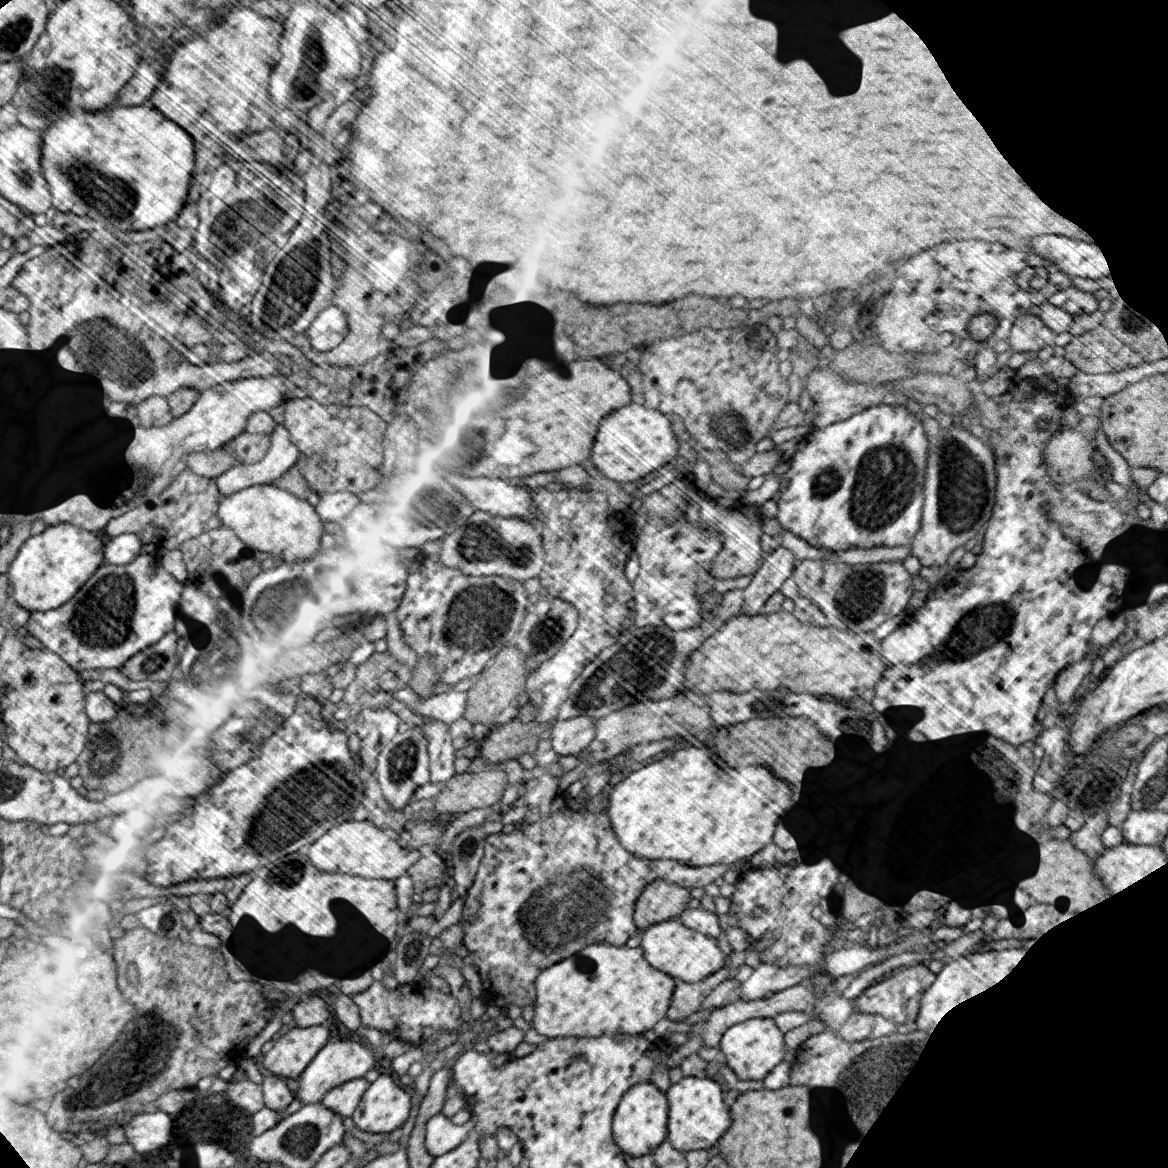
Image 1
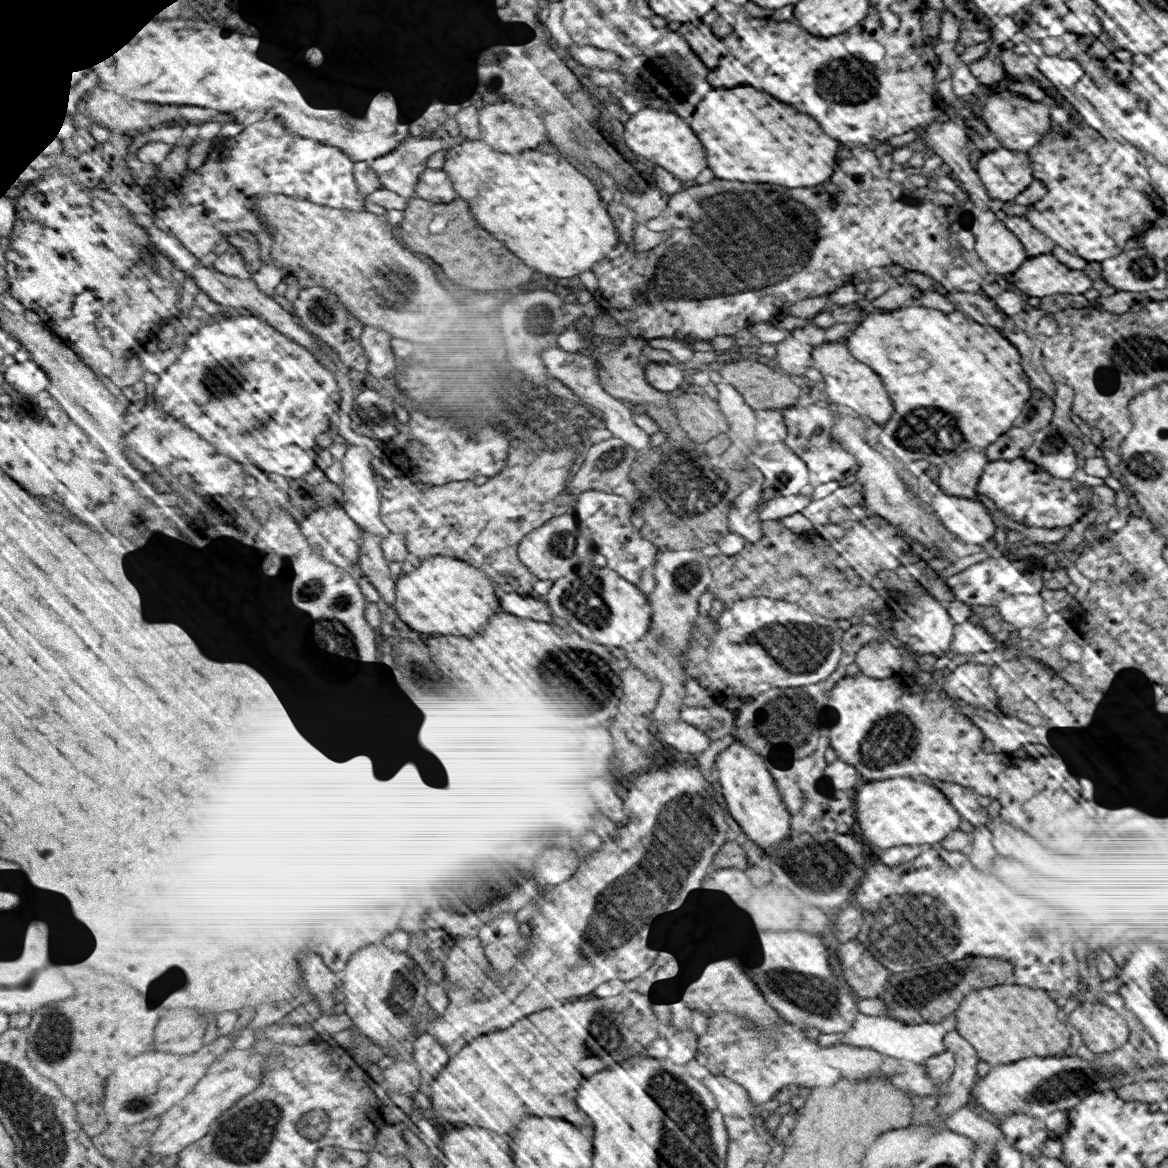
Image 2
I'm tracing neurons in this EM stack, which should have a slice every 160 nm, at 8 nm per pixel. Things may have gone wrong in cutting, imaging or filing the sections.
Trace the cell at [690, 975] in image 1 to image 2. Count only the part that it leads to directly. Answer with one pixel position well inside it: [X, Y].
[668, 141]

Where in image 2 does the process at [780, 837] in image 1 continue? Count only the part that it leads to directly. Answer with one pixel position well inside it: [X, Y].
[509, 126]

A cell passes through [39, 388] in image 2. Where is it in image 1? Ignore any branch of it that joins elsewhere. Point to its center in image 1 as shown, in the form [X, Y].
[1030, 333]

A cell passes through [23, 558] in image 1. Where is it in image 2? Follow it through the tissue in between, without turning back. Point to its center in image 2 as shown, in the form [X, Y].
[891, 812]

